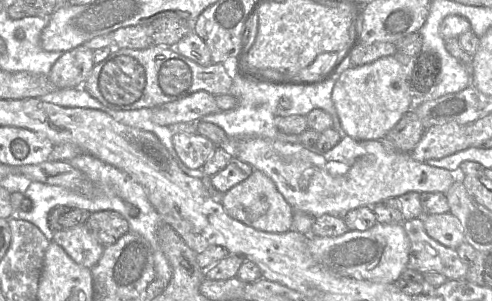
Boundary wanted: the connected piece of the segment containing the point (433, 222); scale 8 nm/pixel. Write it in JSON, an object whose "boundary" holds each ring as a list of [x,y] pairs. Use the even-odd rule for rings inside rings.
{"boundary":[[[450,212],[424,214],[422,220],[427,234],[442,245],[457,249],[459,245],[465,242],[460,223]]]}

